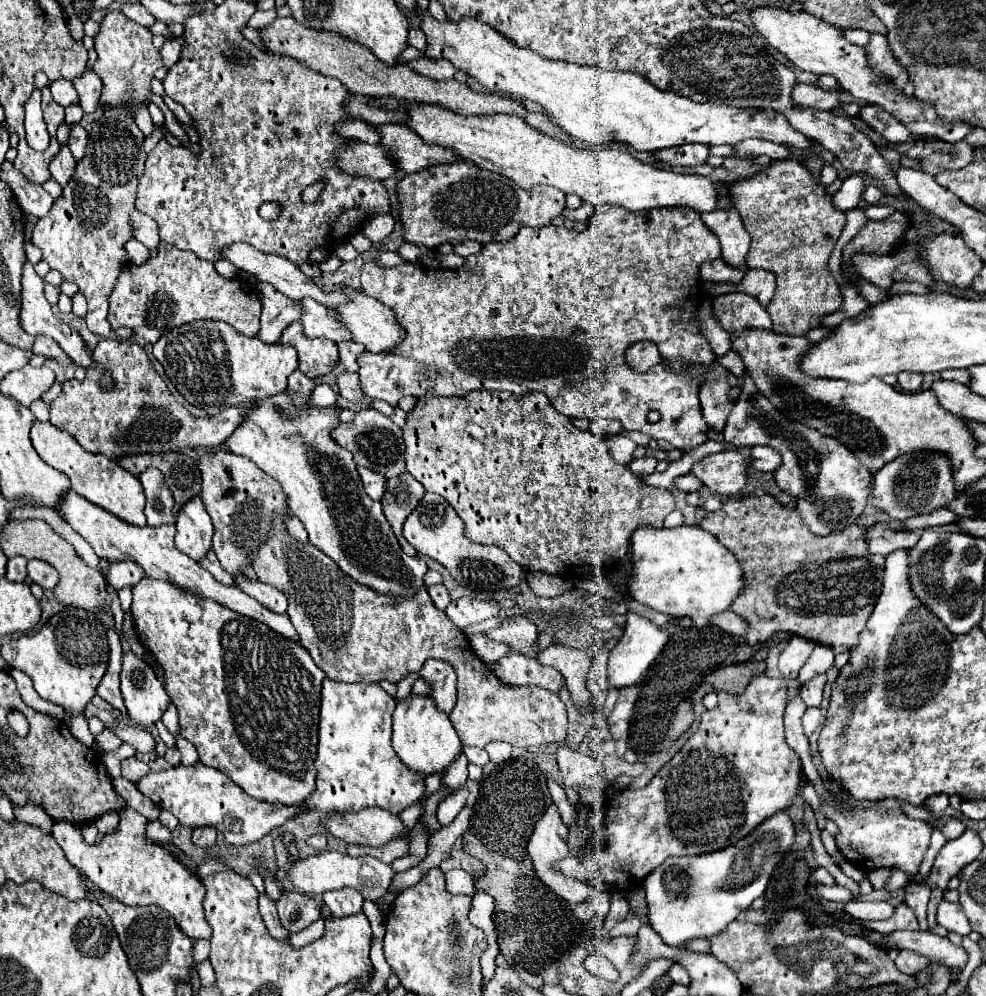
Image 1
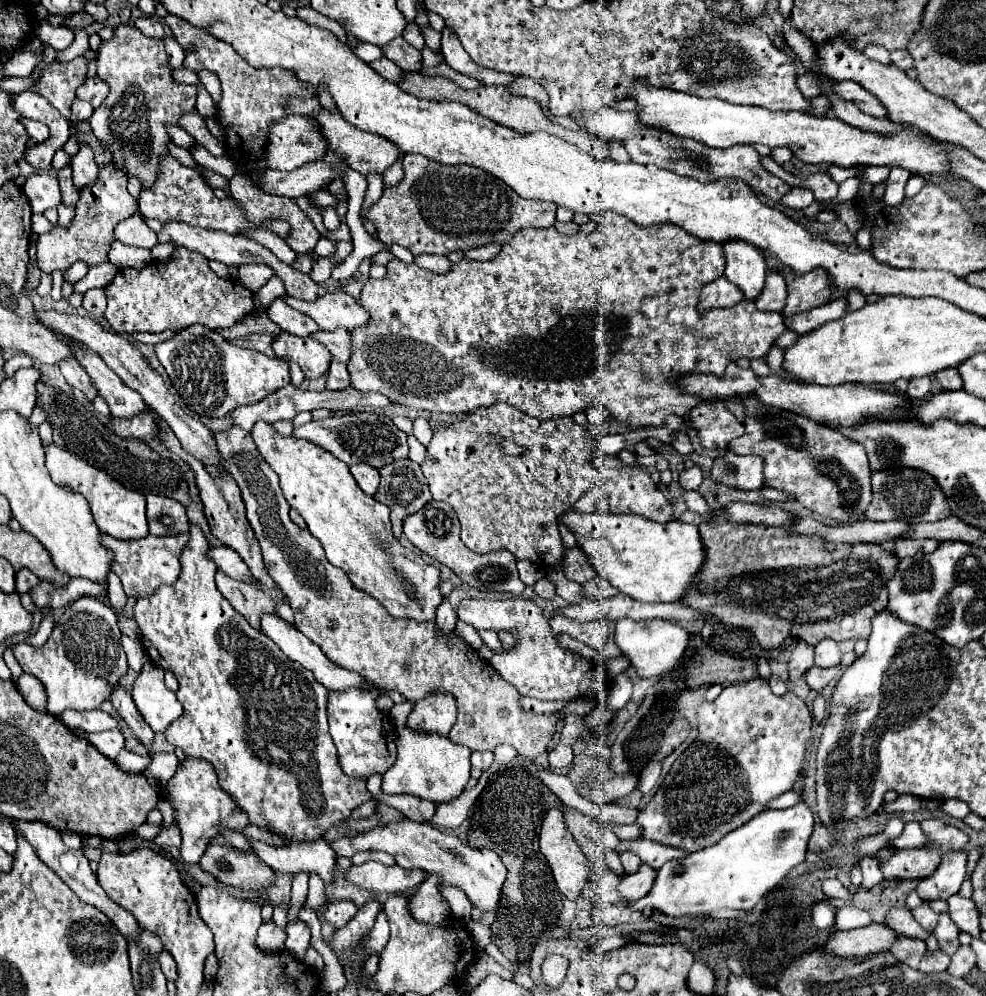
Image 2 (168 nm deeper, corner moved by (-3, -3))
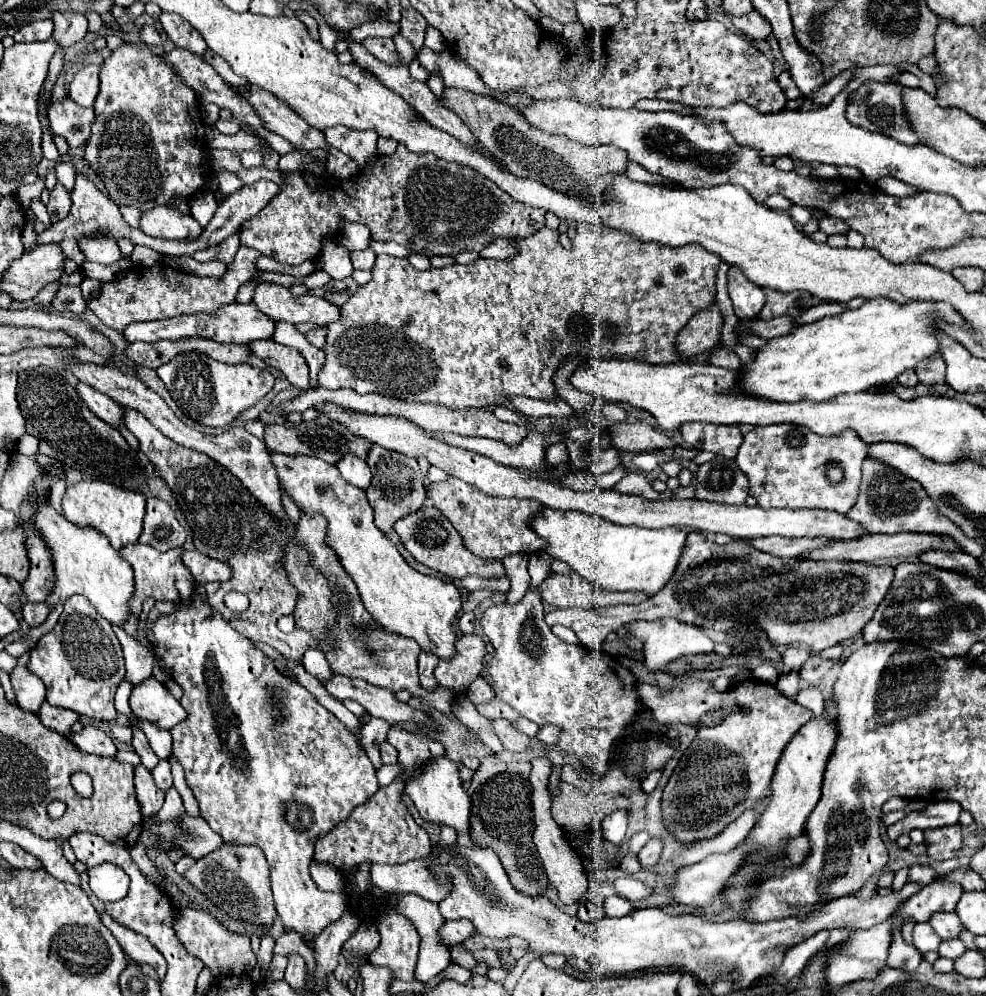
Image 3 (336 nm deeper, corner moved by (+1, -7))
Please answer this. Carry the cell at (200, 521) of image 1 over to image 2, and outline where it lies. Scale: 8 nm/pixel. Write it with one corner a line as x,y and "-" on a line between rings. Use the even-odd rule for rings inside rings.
189,522
189,542
185,544
183,552
181,552
181,574
179,574
179,580
171,586
161,586
157,588
151,596
143,596
143,598
137,598
135,606
133,606
133,618
141,630
141,644
145,646
151,662
159,664
163,670
171,670
179,682
179,690
177,690
177,698
183,706
183,714
169,724
169,728
165,730
165,738
169,744
173,746
179,746
187,756
195,756
195,758
203,758
207,760
209,764
213,764
215,772
217,772
217,778
219,778
219,784
225,792
233,794
237,804
241,806
241,810
245,810
249,814
249,822
253,822
255,826
265,826
277,834
283,834
283,836
289,836
293,838
295,842
311,842
311,840
317,840
319,836
323,836
331,826
343,822
345,818
351,816
351,812
369,802
371,800
371,794
369,790
365,788
365,780
353,780
349,776
345,776
341,772
341,768
337,768
337,750
333,748
333,742
331,742
331,736
329,736
329,730
327,730
327,714
325,714
325,696
327,696
327,688
321,686
313,672
301,668
301,664
289,660
279,648
277,644
273,644
273,640
269,640
269,636
265,636
263,632
255,630
243,614
239,614
231,604
229,600
217,590
215,586
215,570
217,566
213,564
213,560
209,558
209,550
213,546
209,544
209,540
205,538
203,530
199,524
193,524

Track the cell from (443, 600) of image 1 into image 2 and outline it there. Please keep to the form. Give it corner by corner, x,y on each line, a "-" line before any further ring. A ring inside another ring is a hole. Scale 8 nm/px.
443,598
443,602
439,604
435,622
437,622
437,628
439,628
439,630
443,630
443,632
451,632
451,630
455,628
457,614
455,614
455,610
451,608
451,604
449,604
449,600
447,600
447,598

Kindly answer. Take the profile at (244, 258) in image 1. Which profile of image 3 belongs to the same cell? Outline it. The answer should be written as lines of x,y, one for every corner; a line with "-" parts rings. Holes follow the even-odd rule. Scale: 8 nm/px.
157,206
141,214
139,228
153,238
171,238
185,240
197,236
201,226
189,214
179,212
173,206

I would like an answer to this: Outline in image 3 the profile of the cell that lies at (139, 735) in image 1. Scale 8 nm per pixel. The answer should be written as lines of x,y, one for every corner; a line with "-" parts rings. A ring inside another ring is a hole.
47,700
41,704
37,716
39,716
39,720
41,720
47,728
53,728
53,730
57,730
59,734
65,734
65,736
71,734
73,722
79,720
79,714
77,714
77,712
63,710
63,708
55,708
55,706
51,706

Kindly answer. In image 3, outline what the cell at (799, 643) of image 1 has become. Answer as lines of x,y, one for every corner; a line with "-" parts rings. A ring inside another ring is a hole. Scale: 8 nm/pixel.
789,646
785,652
783,652
783,672
789,674
789,672
799,672
803,662
809,658
809,650
801,648
801,646

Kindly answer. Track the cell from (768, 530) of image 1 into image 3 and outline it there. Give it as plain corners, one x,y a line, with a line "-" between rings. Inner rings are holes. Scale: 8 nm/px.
689,532
687,542
681,552
681,560
677,570
673,572
669,584
661,588
649,600
637,606
607,606
597,608
597,612
567,608
567,610
551,610
545,614
545,622
549,626
561,624
575,632
579,642
587,648
599,650
605,642
605,636
621,624
631,620
661,620
661,618
675,618
687,624
697,624
701,628
711,630
731,630
733,622
745,622
747,618
757,622
767,634
769,640
779,644
807,644
813,652
821,652
829,646
843,642
845,638
857,636
863,626
873,618
877,604
883,600
885,592
893,582
893,568
891,566
869,566
869,564
817,564
811,560
795,560
795,558
775,558
763,552
757,552
745,540
733,540
725,546
719,546
705,538
701,532

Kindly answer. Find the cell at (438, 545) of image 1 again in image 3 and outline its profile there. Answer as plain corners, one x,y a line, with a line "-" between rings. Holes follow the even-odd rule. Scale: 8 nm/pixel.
421,506
417,512
397,520
397,524
393,526
393,530
399,534
403,546
407,548
407,552
421,562
423,566
429,566
431,570
441,572
443,576
449,578
465,578
465,576
483,576
483,578
499,578
505,576
503,564
501,560
483,560
477,558
473,552
469,552
463,544
461,538
457,534
457,530
453,528
453,524
443,516
441,510
433,508
433,506

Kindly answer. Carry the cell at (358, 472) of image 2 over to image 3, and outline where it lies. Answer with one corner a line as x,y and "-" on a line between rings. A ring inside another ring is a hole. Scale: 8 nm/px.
345,454
345,456
337,462
337,468
339,468
339,472
343,474
343,478
345,478
349,484
353,484
353,486
367,488
369,482
371,482
369,466
367,466
365,460
359,458
359,456

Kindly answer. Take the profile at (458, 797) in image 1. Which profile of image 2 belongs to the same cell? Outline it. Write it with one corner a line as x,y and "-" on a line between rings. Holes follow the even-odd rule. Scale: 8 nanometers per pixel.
427,874
427,880
421,884
417,894
409,898
411,912
417,920
429,924
441,924
445,914
449,912
449,906
445,898
439,894
437,886
439,886
439,876

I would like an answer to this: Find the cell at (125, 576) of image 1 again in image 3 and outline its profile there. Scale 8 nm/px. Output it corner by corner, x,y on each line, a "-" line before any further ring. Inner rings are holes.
27,602
25,608
23,608
23,620
29,624
29,626
41,626
45,622
49,614
49,608
47,604
33,604
33,602

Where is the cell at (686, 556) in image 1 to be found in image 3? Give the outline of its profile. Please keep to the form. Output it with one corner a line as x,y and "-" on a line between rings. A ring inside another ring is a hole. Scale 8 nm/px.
543,508
537,516
529,518
529,528
547,542
545,552
571,566
573,572
583,576
587,582
609,592
645,592
657,594
677,568
681,548
687,532
679,528
639,528
639,526
617,526
593,514
581,514
571,510

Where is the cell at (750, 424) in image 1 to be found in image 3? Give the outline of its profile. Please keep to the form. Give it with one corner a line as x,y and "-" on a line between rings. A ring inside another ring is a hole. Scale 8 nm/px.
773,424
769,428
753,428
747,432
735,462
749,478
751,496
761,508
823,508
847,514
859,492
861,464
867,458
867,452
869,444
865,444
855,432
849,430
837,436
819,436
809,428
795,424

